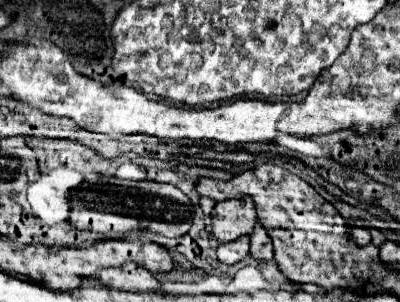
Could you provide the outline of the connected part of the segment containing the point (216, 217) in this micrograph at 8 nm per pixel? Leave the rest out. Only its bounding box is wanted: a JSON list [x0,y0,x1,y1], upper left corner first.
[211,200,257,244]

